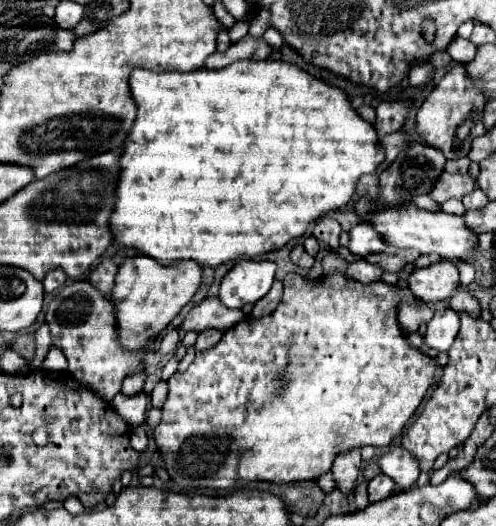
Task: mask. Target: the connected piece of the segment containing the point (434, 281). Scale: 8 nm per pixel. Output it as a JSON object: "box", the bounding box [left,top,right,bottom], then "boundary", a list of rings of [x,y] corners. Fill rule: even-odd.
{"box":[409,261,459,303],"boundary":[[[439,261],[425,269],[415,269],[409,275],[409,289],[425,303],[453,297],[459,285],[459,271],[451,261]]]}

